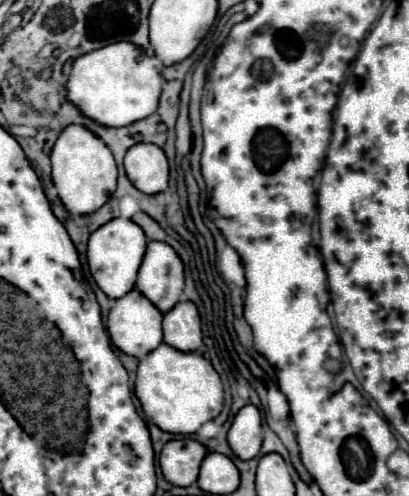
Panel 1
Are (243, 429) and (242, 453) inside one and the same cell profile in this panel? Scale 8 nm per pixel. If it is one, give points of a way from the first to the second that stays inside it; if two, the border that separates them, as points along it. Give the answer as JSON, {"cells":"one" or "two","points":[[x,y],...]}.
{"cells":"one","points":[[239,440]]}

